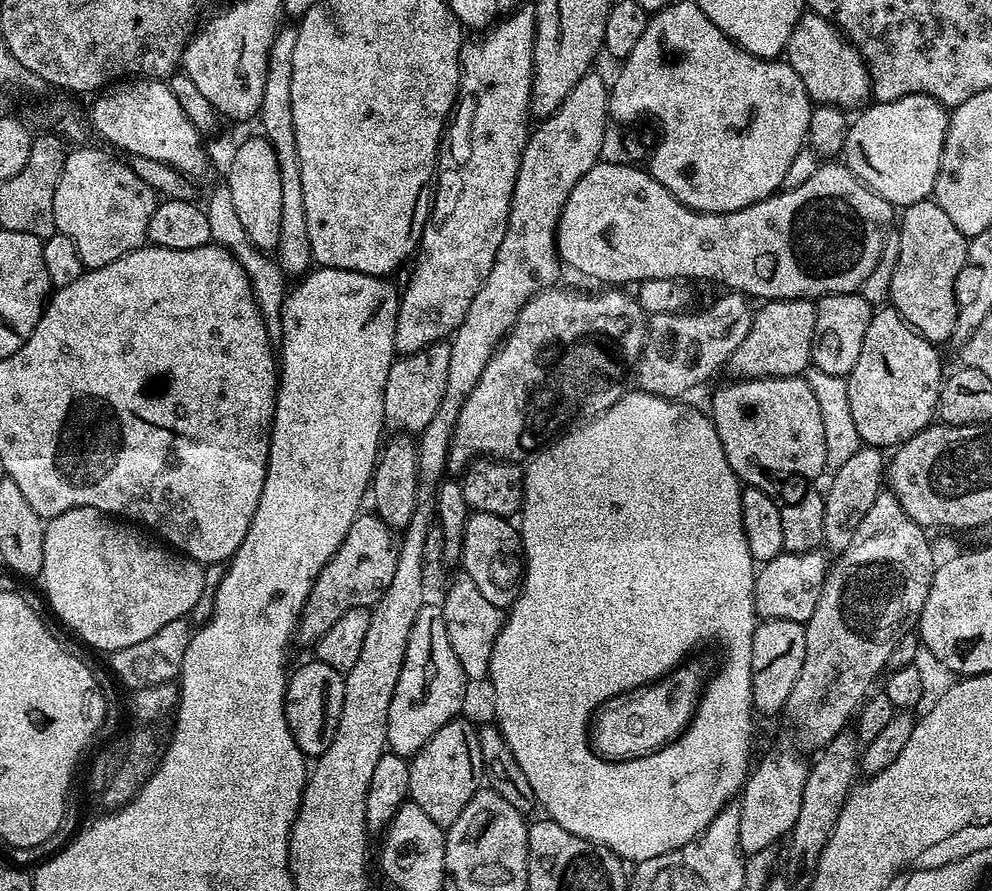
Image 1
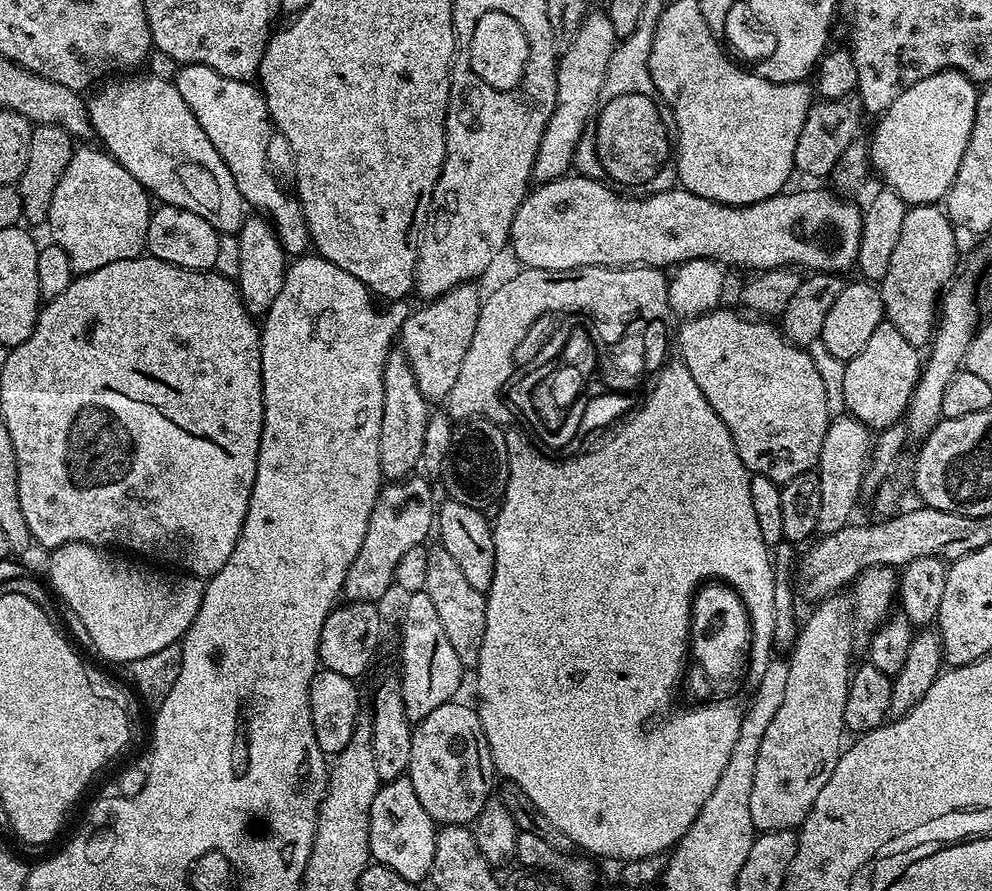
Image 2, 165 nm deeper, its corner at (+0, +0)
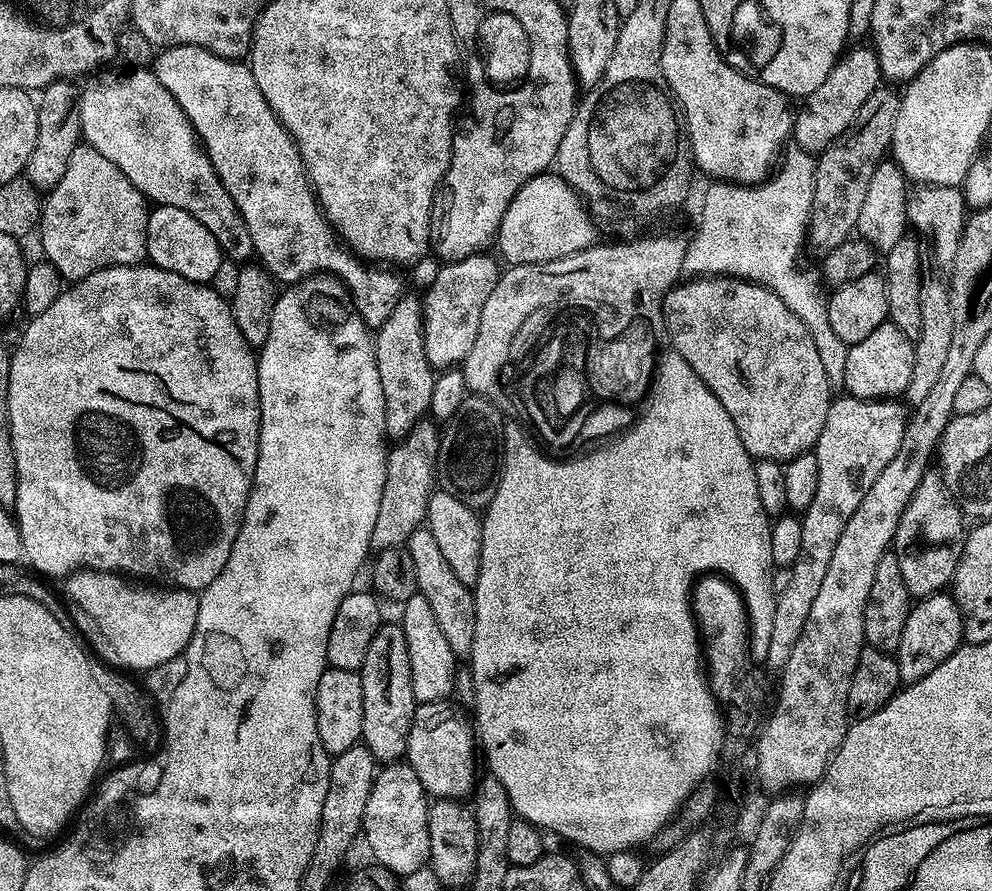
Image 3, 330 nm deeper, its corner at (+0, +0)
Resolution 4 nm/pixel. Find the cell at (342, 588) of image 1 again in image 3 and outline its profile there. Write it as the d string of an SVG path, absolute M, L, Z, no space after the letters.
M423 418L417 421L405 436L387 449L386 482L382 490L382 502L378 506L378 519L374 522L372 548L399 548L407 545L410 534L425 523L428 514L428 500L434 491L436 455L440 445L441 429L437 421Z

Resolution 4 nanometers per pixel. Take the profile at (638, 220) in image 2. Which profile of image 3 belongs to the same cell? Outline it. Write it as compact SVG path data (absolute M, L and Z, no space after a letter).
M551 171L540 172L514 194L506 214L502 214L502 226L495 243L500 252L513 264L541 264L580 252L593 243L594 226L590 213L568 183Z

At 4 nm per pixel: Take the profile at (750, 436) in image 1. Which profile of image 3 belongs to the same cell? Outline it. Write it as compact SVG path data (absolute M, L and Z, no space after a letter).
M702 276L699 278L688 278L683 282L677 283L676 287L664 296L664 306L662 309L662 324L663 327L668 327L668 336L672 339L671 347L682 358L686 358L686 362L690 362L690 367L694 369L694 374L698 374L698 378L702 378L703 387L710 390L710 394L714 394L714 398L718 398L718 402L722 402L722 406L726 406L726 414L730 414L730 418L734 421L734 426L738 430L738 438L742 438L742 446L746 446L748 453L756 460L778 460L787 462L793 460L798 454L803 452L811 452L815 449L818 438L822 434L822 426L826 426L826 414L830 410L832 401L834 399L833 389L829 388L826 382L826 370L822 367L822 362L818 355L818 350L814 346L814 338L810 338L810 330L806 330L806 326L802 326L802 318L798 318L798 314L794 314L794 310L790 310L790 306L786 306L786 302L782 302L782 298L778 298L778 294L774 294L769 288L763 288L761 284L754 284L750 280L738 280L734 276Z

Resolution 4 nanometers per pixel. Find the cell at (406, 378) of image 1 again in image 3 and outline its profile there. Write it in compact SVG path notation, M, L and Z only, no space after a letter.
M488 254L453 260L445 263L443 267L444 269L433 278L428 293L423 293L422 296L426 358L436 370L459 365L470 354L470 346L474 346L474 338L478 338L478 325L482 323L482 306L486 306L486 298L494 294L494 286L499 282L502 271L501 265L496 265Z

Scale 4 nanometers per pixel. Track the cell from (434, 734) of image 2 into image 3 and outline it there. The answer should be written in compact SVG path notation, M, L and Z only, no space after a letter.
M439 700L429 704L417 703L412 715L406 762L414 774L418 774L418 782L422 782L425 793L432 798L464 798L478 783L478 744L474 739L474 728L469 717L467 720L459 710L455 703Z

